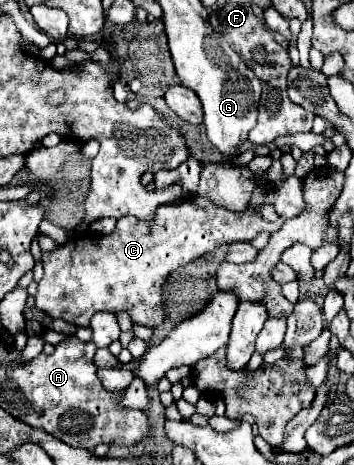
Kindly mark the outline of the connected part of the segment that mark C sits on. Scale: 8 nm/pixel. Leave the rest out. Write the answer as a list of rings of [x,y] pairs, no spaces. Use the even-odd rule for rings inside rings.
[[[291,175],[279,189],[271,189],[271,185],[257,185],[251,209],[245,213],[233,213],[209,205],[205,197],[193,197],[179,205],[161,205],[149,221],[121,217],[111,235],[95,237],[81,233],[59,249],[43,253],[45,277],[39,281],[35,295],[37,309],[51,319],[59,317],[77,327],[87,327],[89,319],[99,311],[127,311],[133,323],[155,329],[163,323],[163,283],[171,271],[199,259],[219,245],[251,241],[261,231],[273,233],[287,219],[297,217],[301,209],[305,209],[301,179]],[[261,205],[273,205],[275,213],[283,221],[263,221],[257,211]]]

